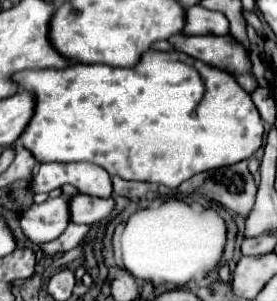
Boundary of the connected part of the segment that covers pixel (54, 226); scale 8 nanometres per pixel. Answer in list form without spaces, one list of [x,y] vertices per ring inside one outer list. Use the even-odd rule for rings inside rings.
[[[69,195],[31,205],[21,215],[21,229],[31,243],[49,243],[69,225]]]

